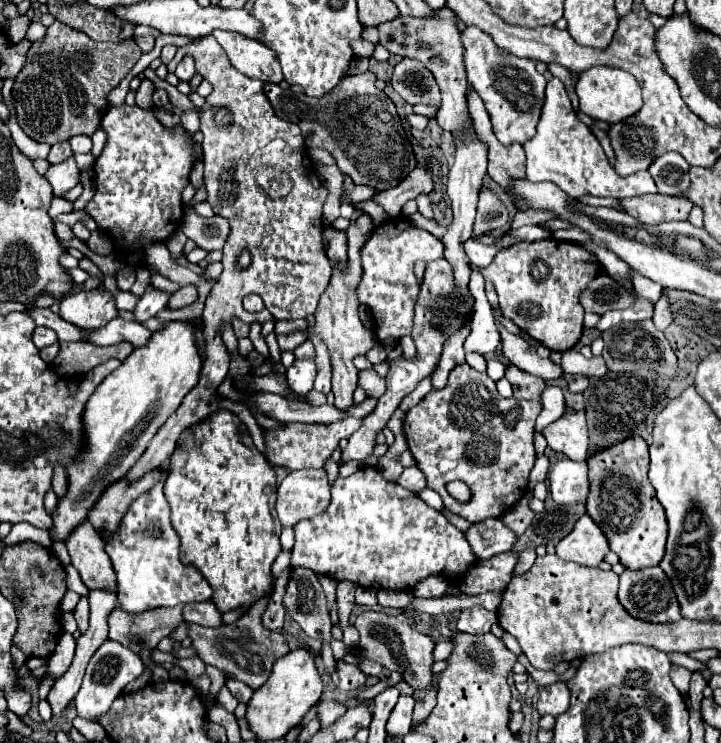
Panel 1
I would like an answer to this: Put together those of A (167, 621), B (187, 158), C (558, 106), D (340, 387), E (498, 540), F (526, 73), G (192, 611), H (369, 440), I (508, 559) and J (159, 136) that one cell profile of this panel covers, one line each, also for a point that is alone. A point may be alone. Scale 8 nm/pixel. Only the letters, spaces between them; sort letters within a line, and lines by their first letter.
A
B J
C
D
E
F
G
H
I

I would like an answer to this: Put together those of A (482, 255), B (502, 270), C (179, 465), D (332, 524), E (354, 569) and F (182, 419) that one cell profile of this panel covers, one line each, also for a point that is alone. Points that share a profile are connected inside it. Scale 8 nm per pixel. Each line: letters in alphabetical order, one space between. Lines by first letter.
A
B
C
D E
F

